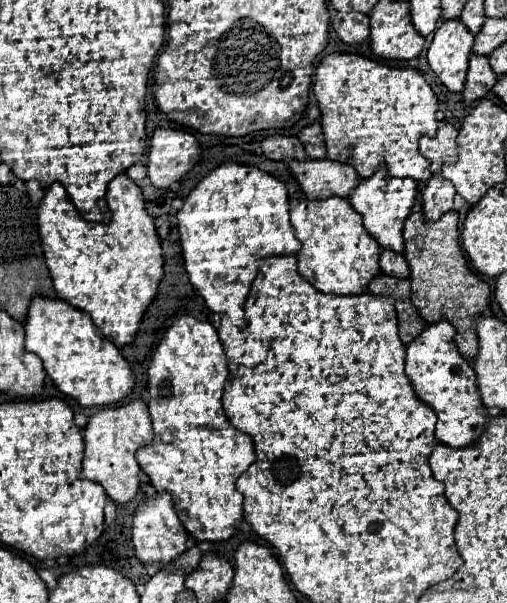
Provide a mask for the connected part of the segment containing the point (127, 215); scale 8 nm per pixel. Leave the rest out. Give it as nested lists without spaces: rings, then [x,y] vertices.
[[[126,172],[118,174],[108,184],[106,202],[112,212],[112,220],[108,224],[86,222],[68,200],[66,190],[58,182],[54,182],[52,186],[44,190],[44,198],[38,206],[38,228],[40,228],[44,258],[46,258],[50,276],[54,280],[58,298],[66,300],[78,310],[88,312],[94,324],[100,328],[100,332],[108,340],[112,340],[116,346],[124,346],[134,340],[142,314],[156,296],[156,288],[162,278],[162,248],[158,242],[160,238],[156,234],[154,222],[150,214],[146,212],[142,190],[136,186],[132,178],[128,178]]]

